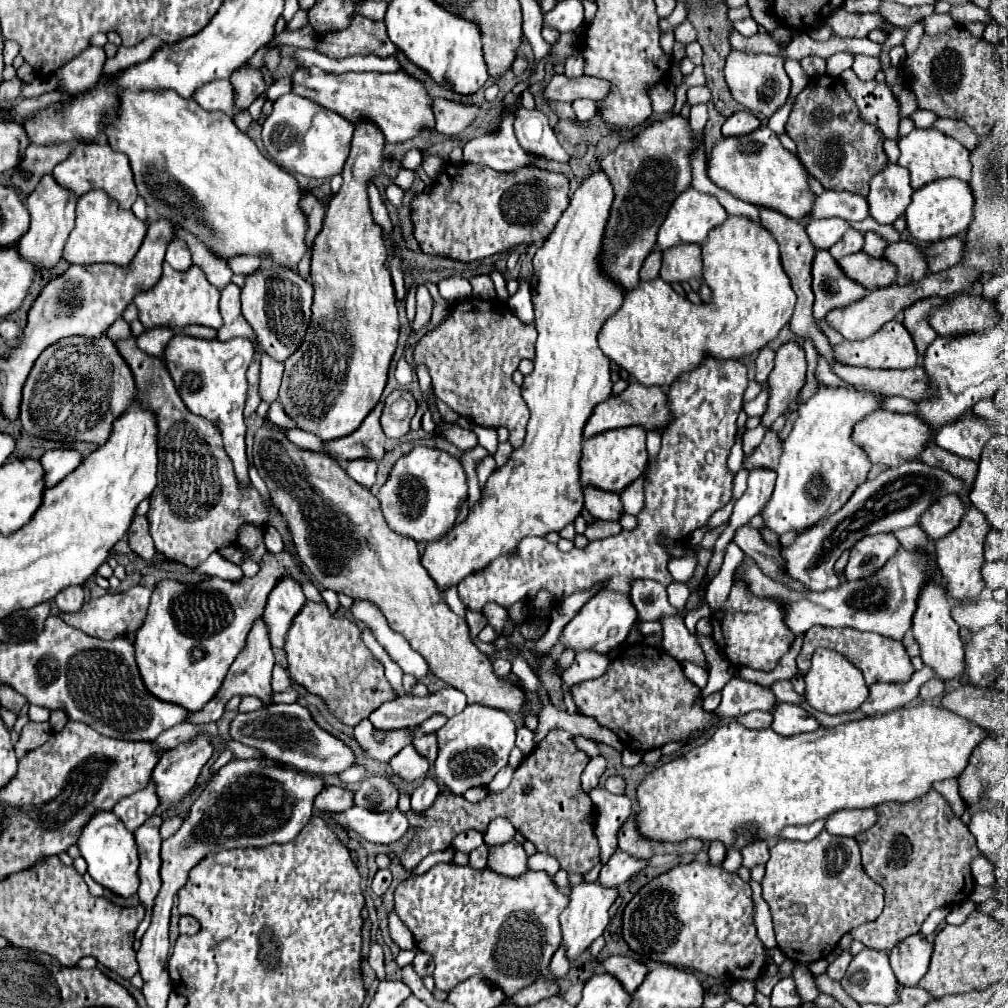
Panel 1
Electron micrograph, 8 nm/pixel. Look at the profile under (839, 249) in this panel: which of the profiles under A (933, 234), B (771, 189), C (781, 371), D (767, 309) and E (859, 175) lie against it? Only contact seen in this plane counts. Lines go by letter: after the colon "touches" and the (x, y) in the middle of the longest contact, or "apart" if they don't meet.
A: apart
B: apart
C: apart
D: apart
E: apart

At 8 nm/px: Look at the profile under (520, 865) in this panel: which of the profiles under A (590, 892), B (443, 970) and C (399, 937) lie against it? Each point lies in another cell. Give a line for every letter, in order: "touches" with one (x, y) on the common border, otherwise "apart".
A: apart
B: touches (506, 875)
C: apart

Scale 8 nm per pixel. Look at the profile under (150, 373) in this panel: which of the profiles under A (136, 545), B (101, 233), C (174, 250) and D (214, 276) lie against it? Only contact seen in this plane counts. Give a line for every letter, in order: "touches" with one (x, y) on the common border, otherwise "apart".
A: touches (150, 535)
B: apart
C: apart
D: apart

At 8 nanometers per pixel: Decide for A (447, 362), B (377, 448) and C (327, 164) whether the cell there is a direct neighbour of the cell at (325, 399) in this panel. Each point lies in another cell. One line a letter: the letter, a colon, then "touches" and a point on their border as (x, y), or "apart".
A: apart
B: touches (356, 428)
C: touches (349, 149)

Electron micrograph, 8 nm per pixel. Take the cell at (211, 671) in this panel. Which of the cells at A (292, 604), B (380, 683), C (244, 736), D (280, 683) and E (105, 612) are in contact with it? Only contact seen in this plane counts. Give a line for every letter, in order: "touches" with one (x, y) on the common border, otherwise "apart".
A: touches (275, 585)
B: touches (315, 601)
C: apart
D: apart
E: touches (141, 625)

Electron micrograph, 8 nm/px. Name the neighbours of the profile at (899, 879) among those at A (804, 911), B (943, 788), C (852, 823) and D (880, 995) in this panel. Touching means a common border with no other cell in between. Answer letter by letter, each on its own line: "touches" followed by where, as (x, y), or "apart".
A: touches (872, 881)
B: touches (942, 796)
C: touches (871, 825)
D: touches (875, 949)

